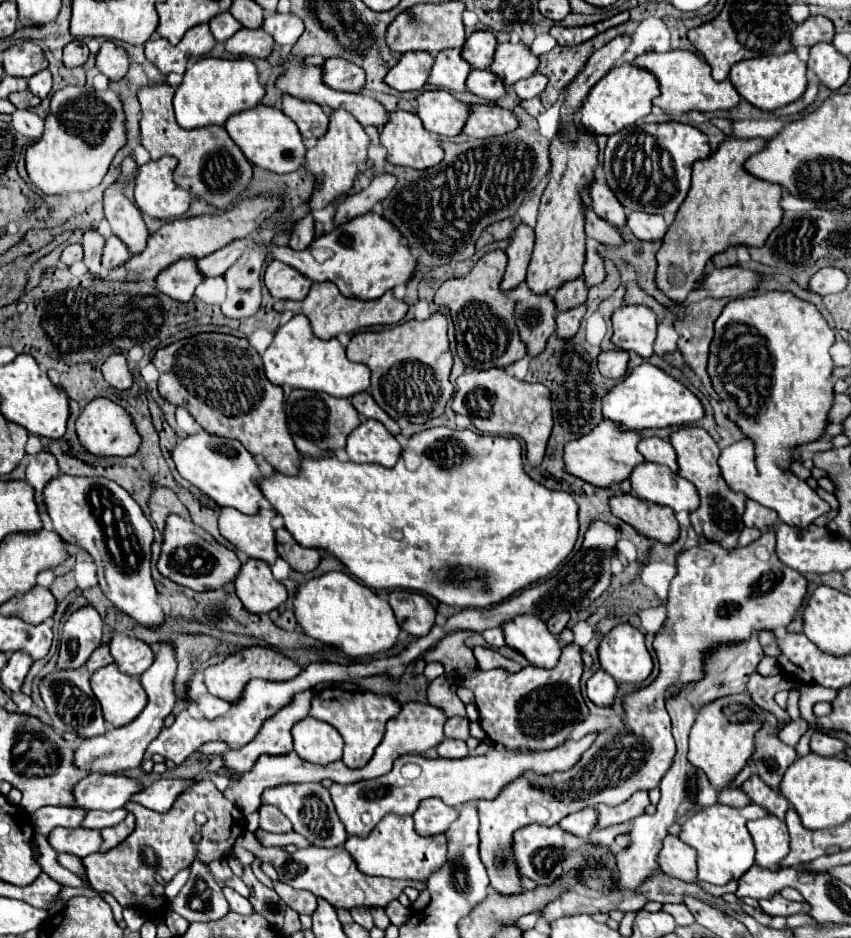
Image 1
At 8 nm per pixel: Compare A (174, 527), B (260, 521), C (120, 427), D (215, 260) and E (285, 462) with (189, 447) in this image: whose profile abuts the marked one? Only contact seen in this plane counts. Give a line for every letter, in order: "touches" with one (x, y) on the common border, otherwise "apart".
A: apart
B: touches (239, 511)
C: apart
D: apart
E: touches (229, 437)

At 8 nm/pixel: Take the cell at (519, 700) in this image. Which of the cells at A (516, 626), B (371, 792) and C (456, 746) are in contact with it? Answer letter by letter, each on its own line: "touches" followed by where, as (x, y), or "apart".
A: touches (549, 668)
B: touches (535, 750)
C: apart

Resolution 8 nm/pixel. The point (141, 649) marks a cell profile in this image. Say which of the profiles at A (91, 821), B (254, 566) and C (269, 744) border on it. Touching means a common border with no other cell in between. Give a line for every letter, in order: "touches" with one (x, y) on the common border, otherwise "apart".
A: apart
B: apart
C: apart

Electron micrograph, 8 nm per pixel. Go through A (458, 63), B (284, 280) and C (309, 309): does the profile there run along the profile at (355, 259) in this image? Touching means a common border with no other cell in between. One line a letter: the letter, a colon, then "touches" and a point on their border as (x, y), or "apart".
A: apart
B: touches (295, 268)
C: touches (350, 296)

